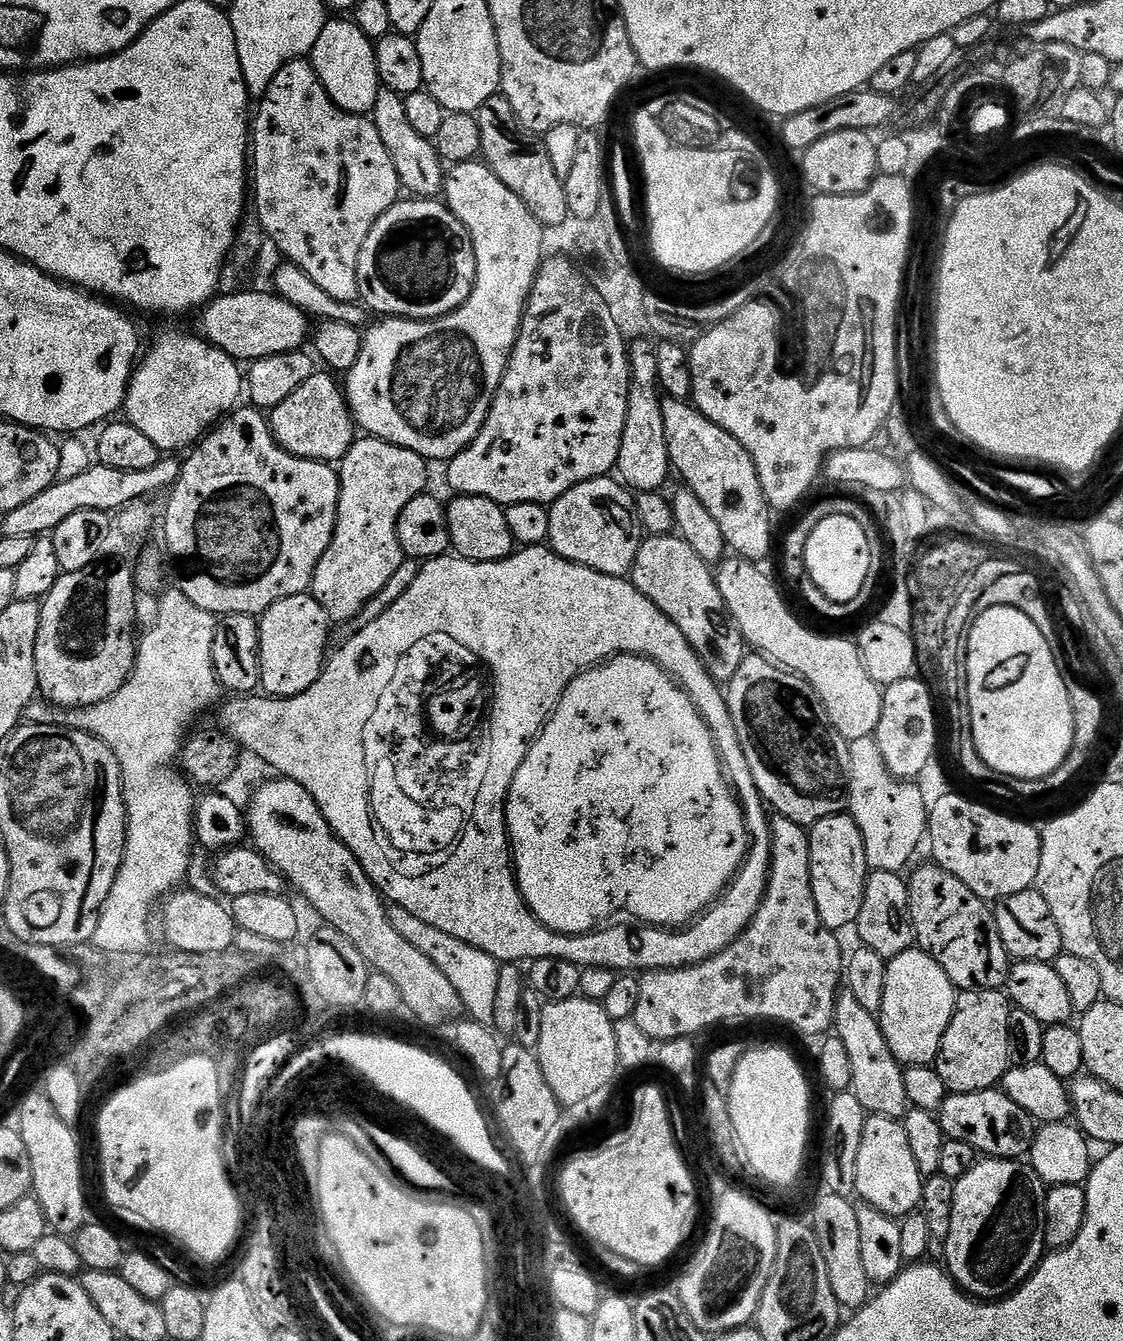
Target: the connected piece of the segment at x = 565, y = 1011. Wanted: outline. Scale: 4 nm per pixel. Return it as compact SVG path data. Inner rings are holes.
M577 994L568 1000L554 1000L545 1003L542 1010L542 1034L538 1037L540 1043L534 1050L541 1064L546 1082L557 1096L561 1105L582 1102L583 1099L595 1094L607 1084L615 1081L616 1072L620 1068L618 1062L618 1046L614 1042L614 1022L606 1014L603 1003L599 1000L585 1000Z

